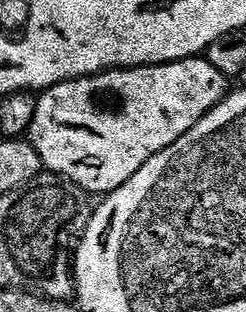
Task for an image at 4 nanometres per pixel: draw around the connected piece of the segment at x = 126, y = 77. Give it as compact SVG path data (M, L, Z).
M203 56L186 58L180 62L166 62L160 66L133 66L117 70L104 70L102 74L91 74L88 78L74 78L42 91L35 103L35 111L33 112L33 120L31 121L29 131L29 141L37 152L37 156L42 160L44 171L49 172L49 170L52 170L53 173L60 174L63 178L68 178L68 180L63 179L68 183L76 182L80 186L80 188L78 187L80 191L88 190L91 194L106 196L112 190L121 188L121 184L125 184L130 180L146 162L153 160L153 156L157 156L157 152L165 152L165 148L169 148L169 144L181 140L181 136L185 136L189 132L189 128L196 126L199 120L204 118L218 102L222 102L227 97L228 93L228 78L221 72L217 72L217 68L213 68L213 64Z

